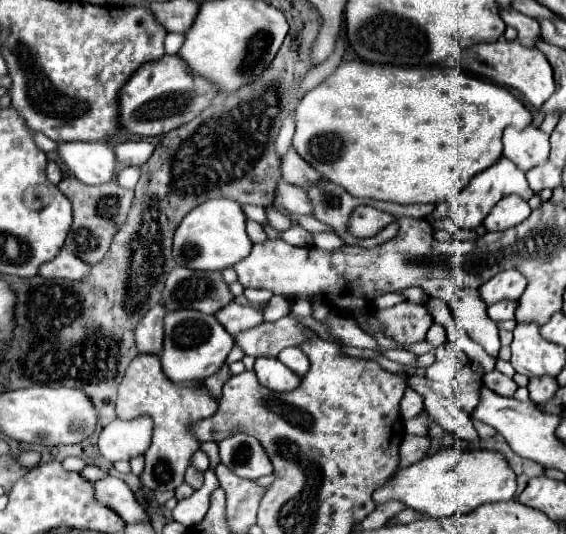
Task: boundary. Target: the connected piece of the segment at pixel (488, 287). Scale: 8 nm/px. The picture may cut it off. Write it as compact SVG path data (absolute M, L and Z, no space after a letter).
M503 270L495 274L489 282L485 282L479 288L479 294L487 304L493 304L503 298L519 298L525 288L527 288L527 278L523 278L519 270Z

